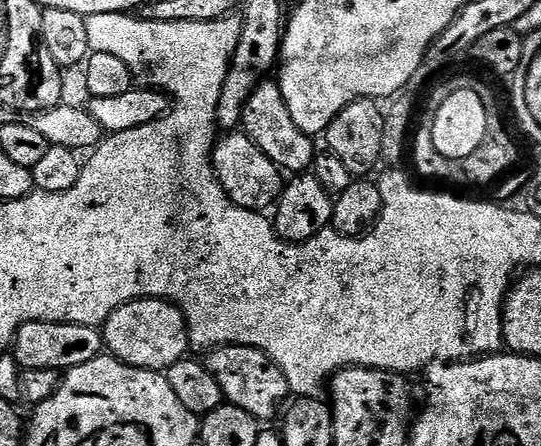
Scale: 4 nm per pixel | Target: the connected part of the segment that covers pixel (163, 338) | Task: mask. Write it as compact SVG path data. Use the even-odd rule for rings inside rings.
M139 298L112 313L102 327L107 353L134 368L166 372L189 353L188 321L173 303L161 298Z

